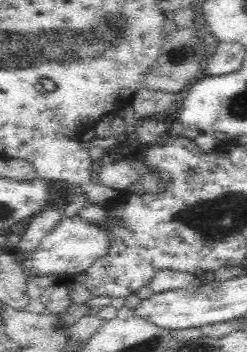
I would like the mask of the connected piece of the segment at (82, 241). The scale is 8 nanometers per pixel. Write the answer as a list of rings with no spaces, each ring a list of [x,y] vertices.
[[[78,215],[63,218],[41,241],[35,249],[16,251],[19,267],[26,279],[43,278],[45,276],[81,275],[95,263],[99,257],[107,253],[107,234],[91,222],[85,222]]]

